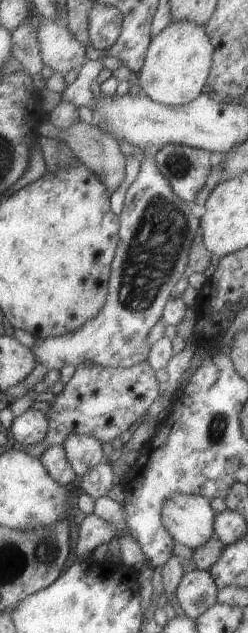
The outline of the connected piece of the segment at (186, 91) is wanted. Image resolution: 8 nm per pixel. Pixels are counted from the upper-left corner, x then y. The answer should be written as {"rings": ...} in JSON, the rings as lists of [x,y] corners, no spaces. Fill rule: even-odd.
{"rings":[[[171,20],[150,43],[137,78],[141,93],[151,101],[179,106],[204,91],[213,58],[213,47],[203,26],[190,20]]]}

